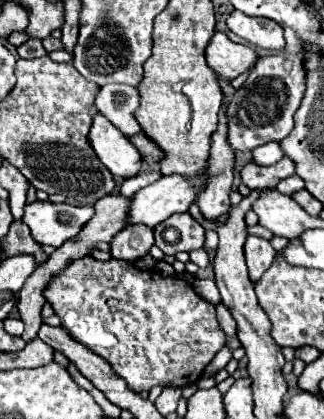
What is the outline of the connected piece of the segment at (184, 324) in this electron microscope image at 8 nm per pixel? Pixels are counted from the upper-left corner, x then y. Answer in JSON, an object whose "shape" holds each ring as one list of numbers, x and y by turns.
{"shape":[[84,256,54,276,44,296,62,320,62,328,94,354,110,362,114,374,126,380,138,394,152,386,184,388,194,384,216,352,226,344,226,334,218,328,216,308,202,300,184,278,164,278,156,270,140,270,126,260,112,258,110,262,98,262,92,256]]}

